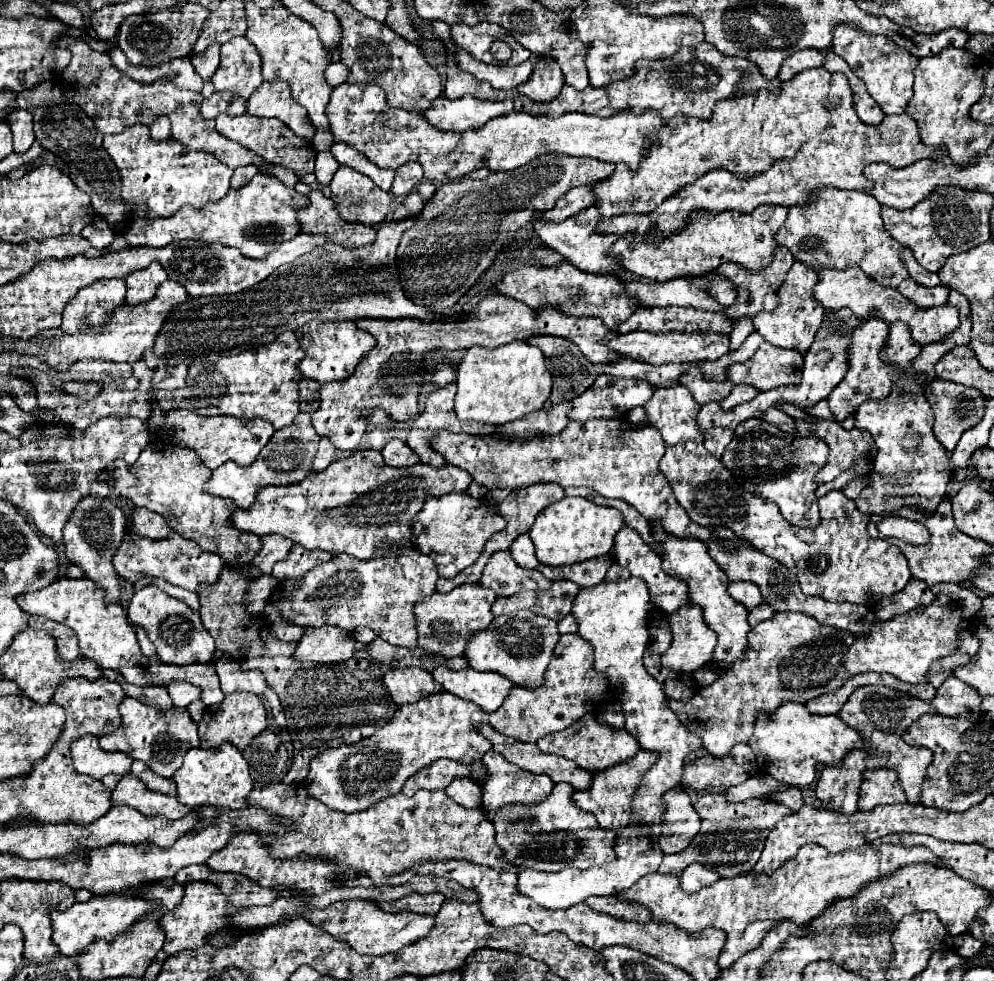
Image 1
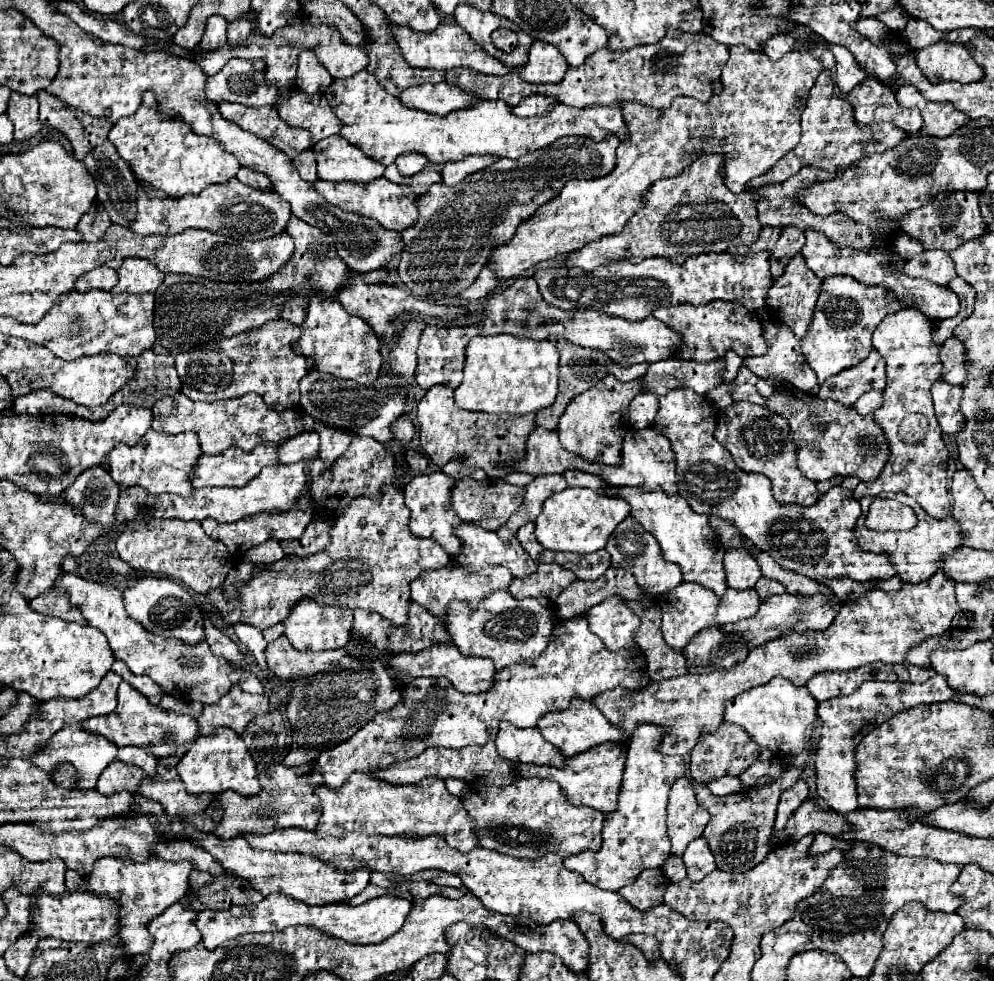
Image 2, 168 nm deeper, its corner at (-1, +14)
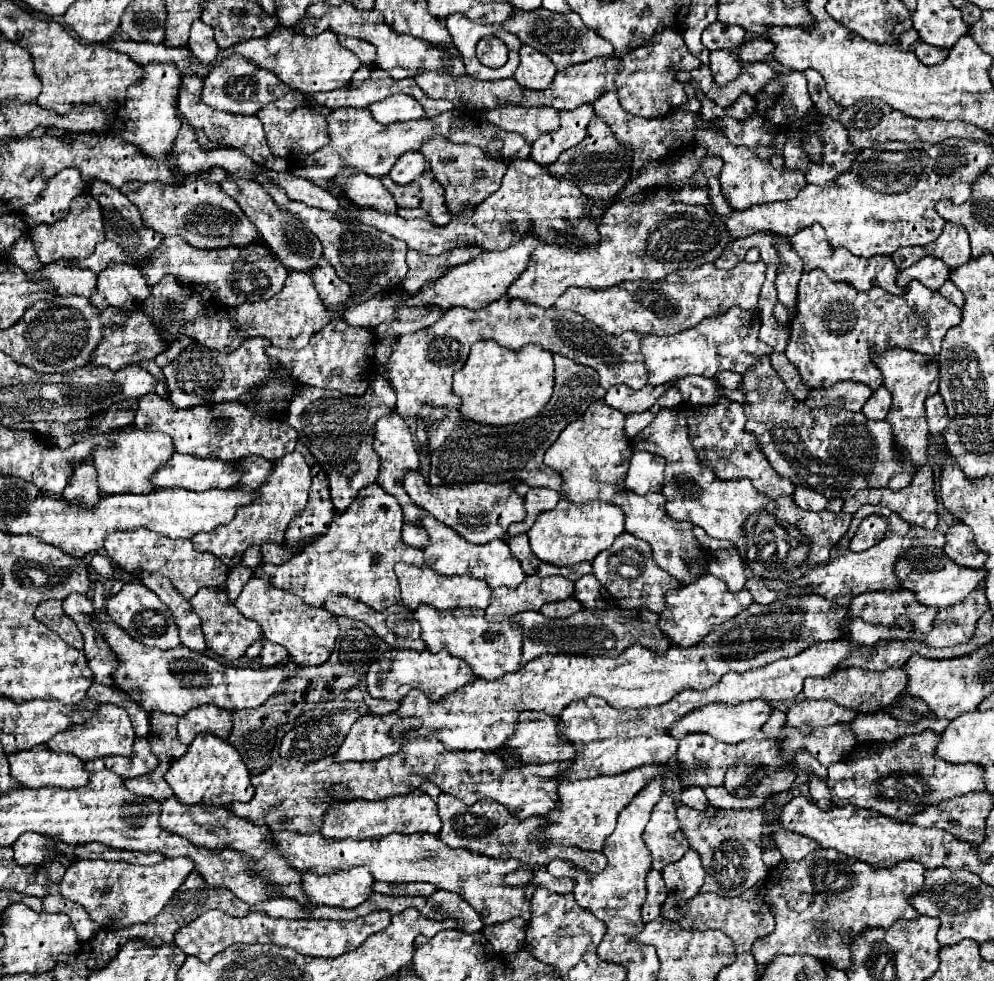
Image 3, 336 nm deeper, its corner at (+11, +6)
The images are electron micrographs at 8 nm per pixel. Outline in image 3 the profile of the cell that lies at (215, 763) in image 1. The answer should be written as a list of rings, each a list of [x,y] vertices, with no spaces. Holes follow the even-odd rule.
[[[201,733],[195,737],[195,741],[189,745],[187,753],[171,765],[167,771],[165,781],[175,791],[175,797],[183,801],[185,805],[221,805],[227,807],[233,801],[251,801],[255,789],[249,781],[249,771],[239,757],[237,749],[227,743],[225,739],[211,737],[209,733]]]

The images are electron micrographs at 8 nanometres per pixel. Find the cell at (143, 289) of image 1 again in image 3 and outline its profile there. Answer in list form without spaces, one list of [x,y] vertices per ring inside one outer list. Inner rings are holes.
[[[109,263],[97,275],[97,293],[89,301],[97,309],[139,309],[151,293],[151,287],[143,279],[141,271],[129,263]]]

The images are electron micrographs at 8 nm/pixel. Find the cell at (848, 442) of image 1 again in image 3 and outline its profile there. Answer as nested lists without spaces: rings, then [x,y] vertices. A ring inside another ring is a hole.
[[[763,355],[743,373],[739,391],[745,397],[745,431],[755,435],[771,467],[795,485],[805,485],[829,499],[851,499],[859,489],[885,487],[899,491],[911,485],[917,467],[901,461],[887,421],[871,421],[863,413],[851,413],[831,405],[807,409],[805,403],[797,401],[785,389],[785,383],[771,367],[769,355]]]

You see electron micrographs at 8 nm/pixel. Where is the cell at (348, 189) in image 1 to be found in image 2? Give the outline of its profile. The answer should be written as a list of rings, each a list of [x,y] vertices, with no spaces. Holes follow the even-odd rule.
[[[379,177],[375,181],[369,183],[355,183],[355,181],[339,181],[339,183],[331,183],[331,181],[317,181],[315,189],[319,193],[323,193],[323,197],[335,205],[341,207],[343,211],[351,211],[357,215],[365,215],[371,217],[375,221],[379,221],[385,229],[393,229],[393,231],[401,231],[407,225],[413,225],[417,219],[417,209],[415,209],[415,201],[407,199],[401,191],[401,187],[397,183],[387,181],[385,177]]]

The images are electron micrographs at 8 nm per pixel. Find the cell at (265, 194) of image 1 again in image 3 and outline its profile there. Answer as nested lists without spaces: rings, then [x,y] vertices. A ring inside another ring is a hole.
[[[127,181],[121,187],[123,195],[139,209],[143,223],[163,237],[179,235],[197,249],[219,249],[229,245],[249,245],[257,237],[255,225],[247,219],[241,207],[227,197],[213,181],[187,181],[183,185],[139,183]]]

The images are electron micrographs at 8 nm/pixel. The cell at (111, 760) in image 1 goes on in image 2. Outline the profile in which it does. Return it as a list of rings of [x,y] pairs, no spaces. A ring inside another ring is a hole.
[[[79,723],[65,725],[61,731],[57,731],[53,735],[53,739],[45,747],[47,747],[47,753],[39,755],[35,759],[35,765],[41,767],[43,771],[51,773],[51,769],[55,769],[55,765],[71,763],[71,765],[75,765],[75,769],[79,773],[79,781],[83,781],[83,789],[95,789],[97,777],[117,757],[117,751],[119,751],[117,745],[111,745],[111,741],[107,741],[105,737],[99,737],[95,733],[87,733]]]

